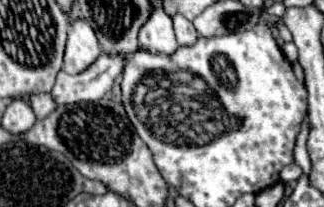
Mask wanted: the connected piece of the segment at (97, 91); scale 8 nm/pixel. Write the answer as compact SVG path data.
M101 53L99 59L79 75L61 71L53 85L51 97L55 105L69 105L77 101L97 101L111 93L117 77L127 61L125 53Z

